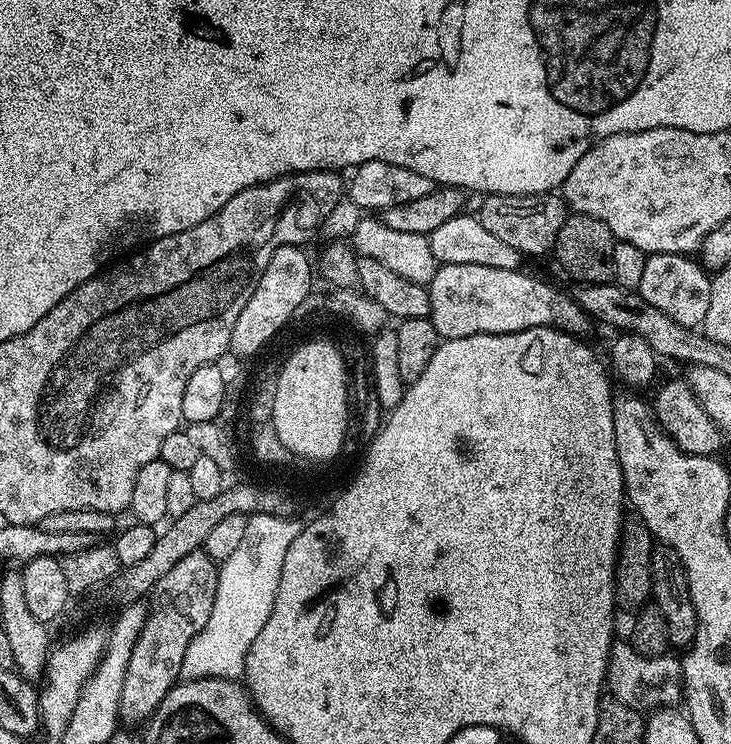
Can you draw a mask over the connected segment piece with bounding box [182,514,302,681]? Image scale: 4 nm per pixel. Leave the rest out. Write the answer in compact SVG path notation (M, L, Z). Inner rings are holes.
M258 514L249 516L246 522L246 538L238 550L219 565L218 590L214 598L214 610L210 622L186 646L184 659L185 680L218 678L239 681L244 675L244 663L254 638L266 626L266 618L274 610L274 598L278 594L278 582L282 578L282 562L286 562L286 550L290 542L298 538L302 524L296 518Z

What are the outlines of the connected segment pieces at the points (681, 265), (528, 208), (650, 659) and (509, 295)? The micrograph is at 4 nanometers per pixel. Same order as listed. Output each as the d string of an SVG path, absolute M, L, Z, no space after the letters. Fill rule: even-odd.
M654 252L646 255L646 267L642 274L639 294L650 302L650 306L658 306L662 314L670 314L676 324L687 328L703 325L706 310L710 307L709 273L693 257L679 252Z
M539 192L538 194L530 194L529 196L498 196L488 194L483 197L484 205L478 211L478 219L482 222L482 226L486 230L490 230L490 234L494 234L494 238L498 238L502 242L506 242L510 246L514 246L514 250L518 250L521 257L540 256L543 252L551 253L556 246L558 238L558 230L562 230L565 220L568 219L570 212L566 207L563 199L559 195L552 192Z
M613 643L612 655L608 657L606 692L611 699L635 708L641 714L651 714L662 708L679 705L682 700L681 661L672 654L643 656L631 643Z
M439 265L434 278L426 287L430 298L430 319L434 330L438 330L441 341L466 338L479 332L510 334L531 328L558 328L577 338L583 337L583 332L590 325L590 317L582 310L582 306L578 306L569 293L567 296L562 289L524 271L497 270L494 266Z

